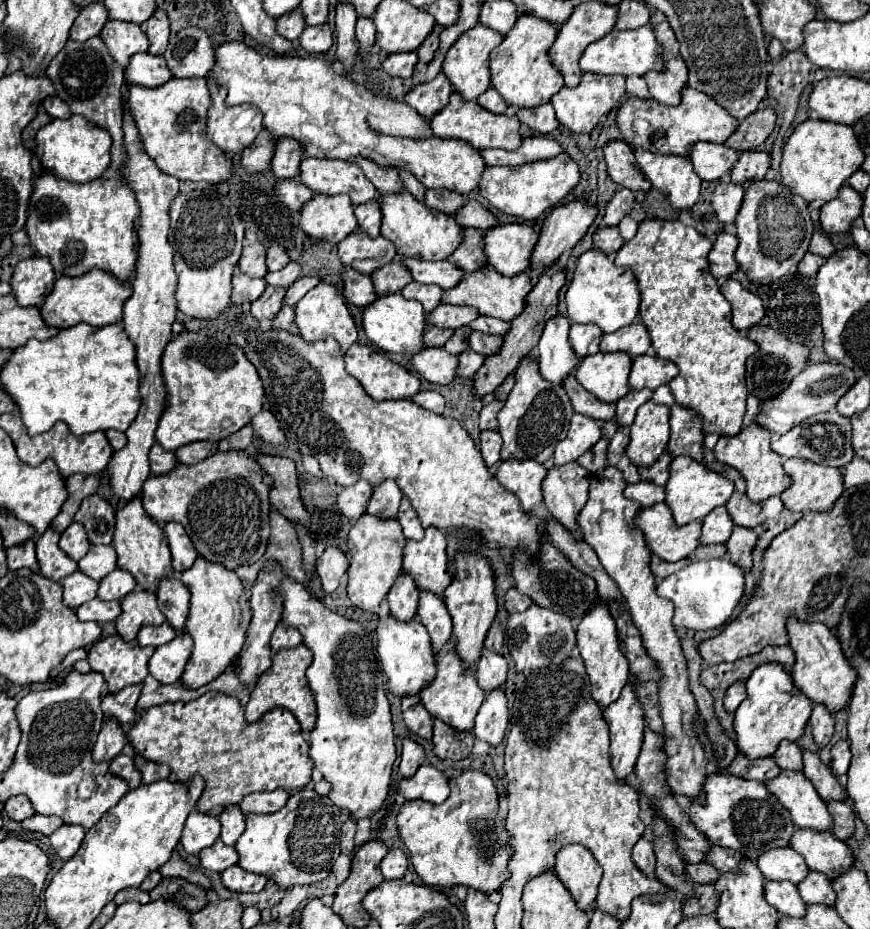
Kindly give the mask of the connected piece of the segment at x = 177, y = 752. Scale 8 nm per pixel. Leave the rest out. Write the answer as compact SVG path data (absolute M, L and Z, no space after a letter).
M205 692L201 698L191 702L161 704L157 708L145 710L145 714L133 722L131 730L127 732L127 740L135 754L157 764L167 764L183 784L189 784L193 776L199 774L205 782L205 788L197 800L197 810L209 816L219 816L229 804L239 804L245 794L277 788L291 792L299 790L311 780L313 762L309 760L309 744L303 740L301 726L291 712L277 708L267 712L259 722L247 724L239 700L221 692Z

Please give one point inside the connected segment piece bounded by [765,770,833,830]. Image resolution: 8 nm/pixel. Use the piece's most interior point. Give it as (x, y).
(807, 809)

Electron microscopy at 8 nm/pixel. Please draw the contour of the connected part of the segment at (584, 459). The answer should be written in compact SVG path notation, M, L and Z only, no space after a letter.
M601 438L591 450L587 450L583 456L579 456L579 464L589 470L589 472L597 472L597 470L603 470L605 464L607 464L607 444L609 440L607 438Z

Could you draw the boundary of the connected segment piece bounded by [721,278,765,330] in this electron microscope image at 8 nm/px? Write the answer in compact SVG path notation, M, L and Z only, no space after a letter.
M727 278L725 284L721 286L723 296L731 302L731 324L737 330L749 330L751 326L755 326L765 310L763 310L763 302L757 294L749 292L747 288L743 288L737 280Z

